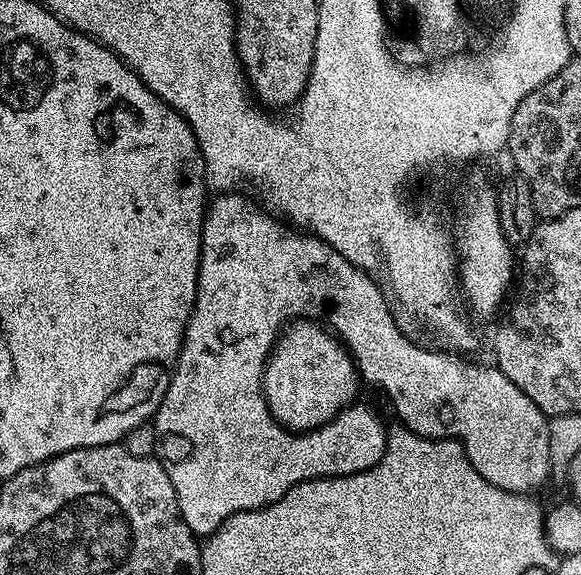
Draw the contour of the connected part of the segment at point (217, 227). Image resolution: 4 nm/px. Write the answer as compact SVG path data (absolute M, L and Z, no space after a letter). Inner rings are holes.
M223 193L212 198L206 208L203 216L203 240L201 241L201 257L199 258L197 297L193 305L193 313L189 317L187 328L183 334L183 344L171 374L169 389L165 389L165 397L161 401L153 420L155 449L159 464L163 466L165 473L169 473L169 481L173 481L173 493L177 493L179 511L183 514L185 525L189 525L193 534L197 537L210 537L231 516L242 511L259 511L262 507L267 507L270 503L275 503L281 497L285 497L285 493L289 493L289 489L293 489L299 483L307 483L310 479L336 479L342 475L356 475L362 471L367 471L371 467L376 467L383 459L383 454L387 452L388 432L385 427L383 431L383 423L375 416L374 409L366 407L362 401L349 404L328 423L312 431L298 433L289 431L272 417L263 392L263 370L267 367L267 358L275 347L275 340L292 321L322 321L326 324L335 338L350 351L351 357L355 361L355 369L359 372L362 382L364 384L372 383L375 387L383 387L384 393L391 398L396 411L399 413L398 422L413 432L414 435L436 441L457 439L463 447L463 452L469 457L471 467L477 469L477 473L481 473L481 477L485 481L489 481L489 485L493 485L497 489L512 491L518 495L535 493L535 490L551 475L553 431L552 428L551 431L547 428L548 416L544 415L541 409L537 409L537 405L533 405L533 401L529 401L529 397L525 397L525 393L521 393L521 389L517 389L517 385L513 385L513 381L509 381L509 377L505 377L505 373L501 373L498 367L494 365L482 367L479 363L466 363L463 360L466 358L455 353L448 353L443 349L435 350L435 352L426 351L423 347L415 347L414 341L411 340L414 338L397 322L396 316L393 314L392 304L389 302L384 288L378 282L375 284L371 280L374 278L368 272L353 265L345 257L341 257L341 253L337 253L337 249L333 249L328 243L318 239L316 235L304 233L302 230L288 225L282 218L276 217L272 212L260 206L258 202L252 201L250 203L245 196L246 194L243 193Z

